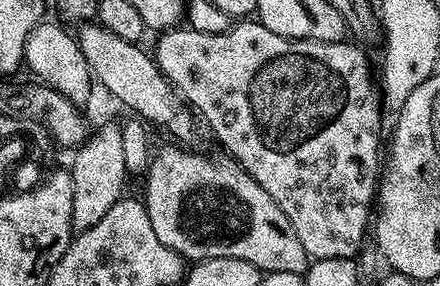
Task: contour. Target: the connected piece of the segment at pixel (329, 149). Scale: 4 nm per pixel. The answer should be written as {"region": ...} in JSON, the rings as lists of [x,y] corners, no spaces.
{"region":[[[237,20],[218,34],[174,28],[164,31],[158,38],[161,39],[157,42],[155,61],[162,76],[200,117],[201,114],[205,117],[206,124],[213,129],[214,136],[221,141],[222,148],[226,150],[224,153],[237,165],[242,166],[260,184],[263,192],[267,192],[267,196],[271,196],[271,200],[275,200],[275,204],[283,208],[283,216],[287,216],[291,228],[295,228],[295,236],[299,236],[299,244],[303,244],[310,259],[353,258],[362,249],[361,241],[365,238],[365,229],[370,229],[371,215],[375,210],[379,181],[377,149],[381,146],[381,114],[383,115],[383,98],[378,87],[369,83],[369,66],[365,63],[364,52],[360,50],[362,47],[349,40],[313,42],[310,38],[279,36],[271,32],[271,28],[264,26],[260,20]]]}

